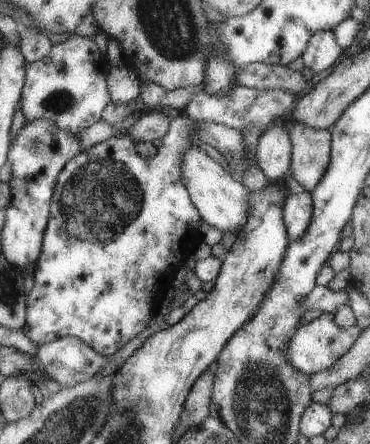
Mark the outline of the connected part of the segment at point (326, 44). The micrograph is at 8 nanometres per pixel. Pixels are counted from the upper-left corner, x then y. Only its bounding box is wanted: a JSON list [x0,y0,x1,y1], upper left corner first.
[302,30,343,75]

